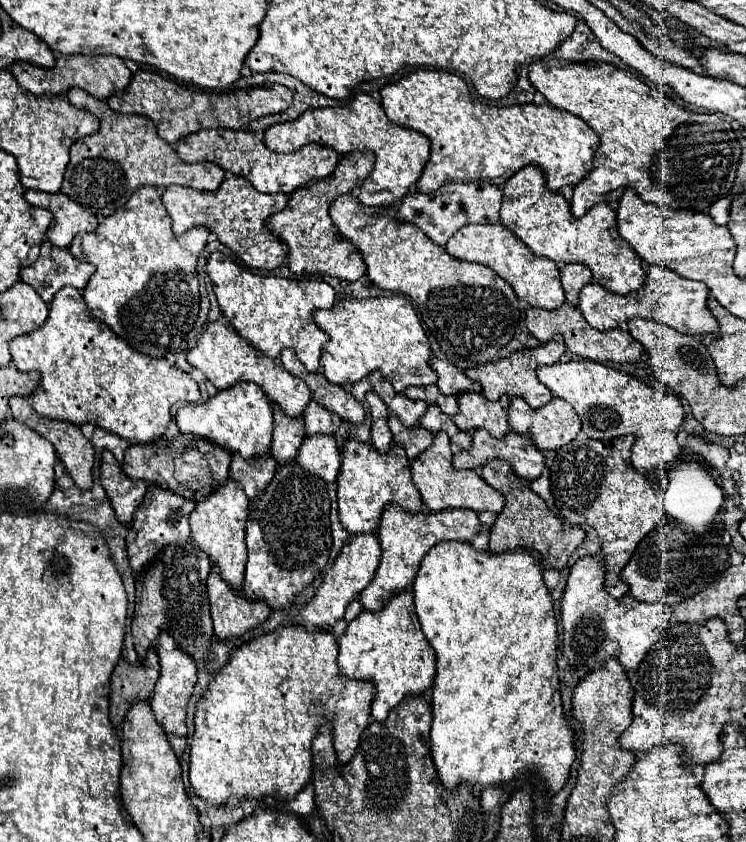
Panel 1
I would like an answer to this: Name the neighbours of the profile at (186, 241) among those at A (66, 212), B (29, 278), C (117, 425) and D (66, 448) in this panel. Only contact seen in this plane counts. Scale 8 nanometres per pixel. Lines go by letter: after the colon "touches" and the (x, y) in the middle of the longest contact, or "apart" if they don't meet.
A: touches (83, 232)
B: touches (85, 262)
C: touches (114, 332)
D: apart

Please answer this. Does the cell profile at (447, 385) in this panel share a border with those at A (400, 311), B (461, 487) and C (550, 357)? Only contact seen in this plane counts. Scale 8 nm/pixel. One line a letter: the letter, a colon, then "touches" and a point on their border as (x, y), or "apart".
A: touches (433, 370)
B: apart
C: touches (474, 381)

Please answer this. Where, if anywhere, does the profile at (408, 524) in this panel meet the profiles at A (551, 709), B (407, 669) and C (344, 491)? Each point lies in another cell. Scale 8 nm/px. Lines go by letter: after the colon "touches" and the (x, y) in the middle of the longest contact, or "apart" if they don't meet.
A: touches (430, 549)
B: touches (387, 603)
C: touches (400, 507)

